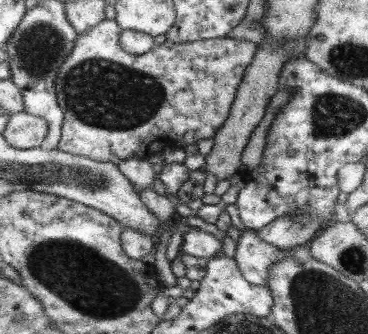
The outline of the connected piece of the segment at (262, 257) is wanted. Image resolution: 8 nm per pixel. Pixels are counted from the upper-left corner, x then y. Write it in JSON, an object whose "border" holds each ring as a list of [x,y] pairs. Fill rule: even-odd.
{"border":[[[246,230],[237,241],[234,259],[248,283],[266,286],[269,267],[284,256],[284,249],[260,239],[257,230]]]}

